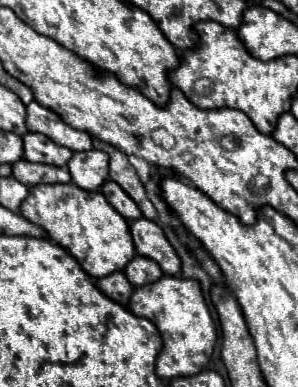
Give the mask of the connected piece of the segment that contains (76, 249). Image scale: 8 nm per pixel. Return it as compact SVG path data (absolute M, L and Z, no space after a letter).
M73 182L37 184L29 188L29 196L21 204L21 214L29 222L45 228L49 238L71 252L71 256L79 260L81 268L93 278L121 272L137 256L129 222L105 200L101 192L87 192Z

